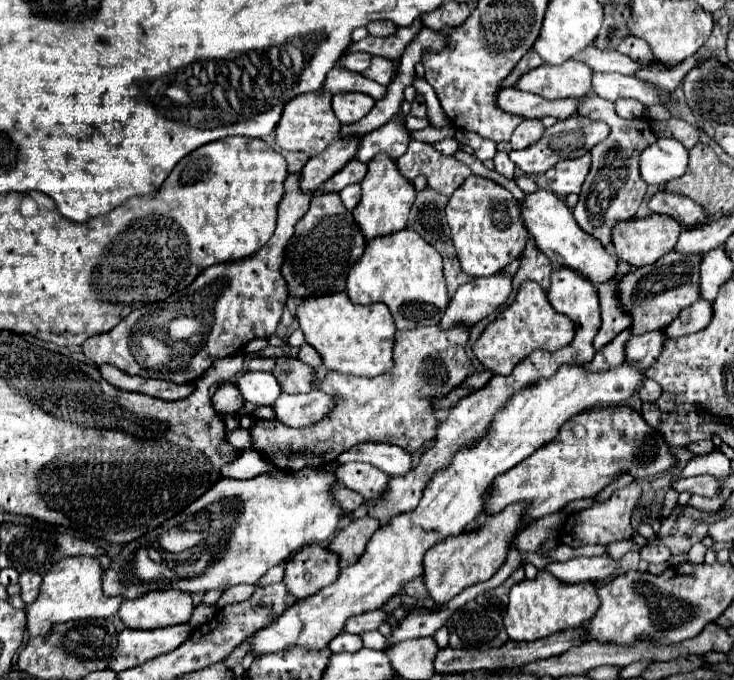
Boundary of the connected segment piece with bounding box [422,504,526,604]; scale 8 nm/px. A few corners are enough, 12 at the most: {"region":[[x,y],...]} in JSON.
{"region":[[524,504],[424,556],[430,598],[446,604],[502,566]]}

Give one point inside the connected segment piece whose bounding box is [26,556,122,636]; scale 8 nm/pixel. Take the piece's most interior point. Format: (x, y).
(72, 590)

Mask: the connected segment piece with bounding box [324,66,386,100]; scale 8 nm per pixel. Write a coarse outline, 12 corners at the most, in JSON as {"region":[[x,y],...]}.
{"region":[[334,66],[324,90],[364,92],[374,100],[386,94],[386,86],[368,80],[360,72]]}

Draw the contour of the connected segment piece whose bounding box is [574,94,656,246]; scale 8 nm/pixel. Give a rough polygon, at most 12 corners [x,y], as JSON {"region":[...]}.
{"region":[[586,94],[578,114],[610,126],[574,218],[610,246],[618,220],[644,200],[640,152],[656,142],[650,120],[624,120]]}

